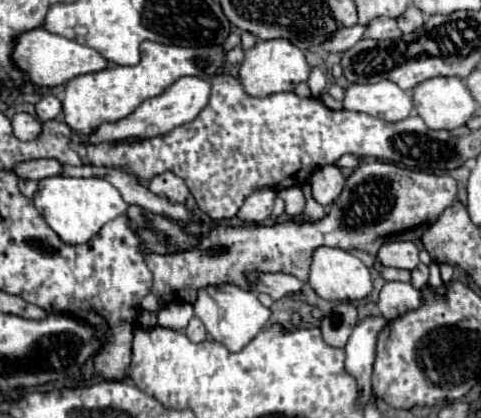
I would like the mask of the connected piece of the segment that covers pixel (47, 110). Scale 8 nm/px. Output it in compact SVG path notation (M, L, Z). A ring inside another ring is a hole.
M44 96L38 104L36 104L36 116L40 122L48 122L54 118L60 118L62 114L62 104L56 96Z

